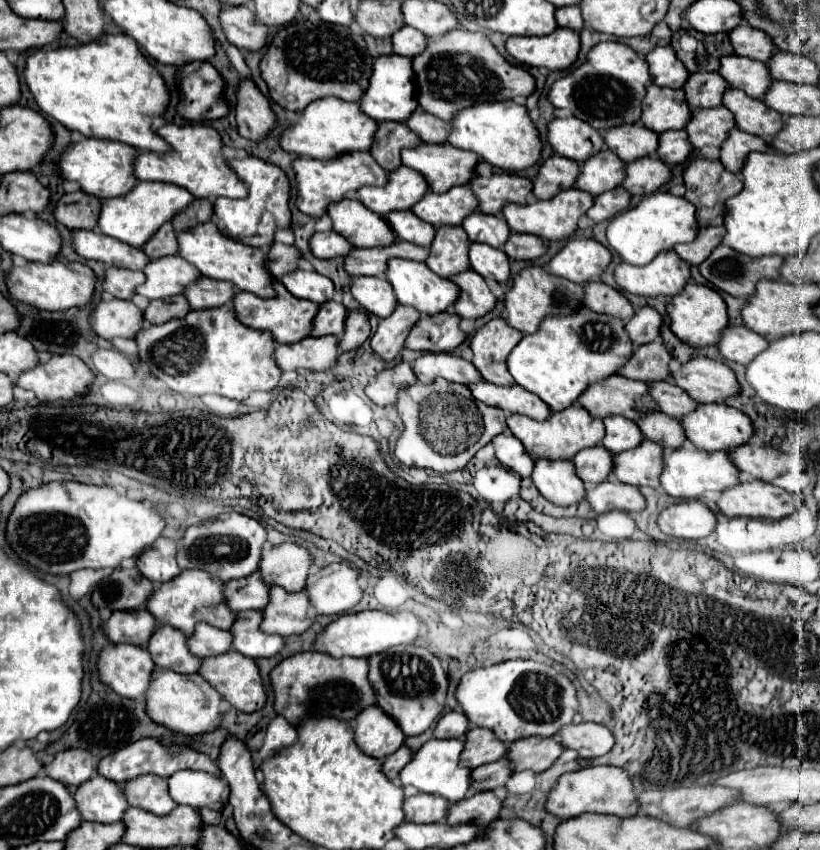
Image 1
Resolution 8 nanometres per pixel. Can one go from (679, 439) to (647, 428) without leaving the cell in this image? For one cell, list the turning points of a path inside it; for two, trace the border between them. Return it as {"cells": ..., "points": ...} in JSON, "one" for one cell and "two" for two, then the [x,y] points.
{"cells":"one","points":[[659,430],[651,432]]}

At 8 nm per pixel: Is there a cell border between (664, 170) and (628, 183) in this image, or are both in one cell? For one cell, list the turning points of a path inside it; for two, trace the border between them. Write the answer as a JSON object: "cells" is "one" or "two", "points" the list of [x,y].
{"cells":"one","points":[[644,170]]}

